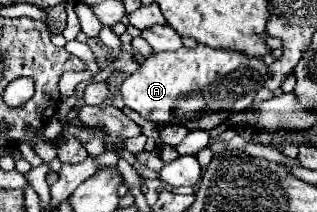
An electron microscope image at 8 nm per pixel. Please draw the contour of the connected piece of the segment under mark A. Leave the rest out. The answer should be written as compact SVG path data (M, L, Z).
M198 43L194 49L182 47L174 53L152 53L140 63L140 69L132 73L120 87L122 99L126 107L134 109L148 121L184 121L184 127L194 131L210 131L214 127L224 125L224 119L230 117L232 113L246 111L250 103L254 101L254 95L262 89L264 79L266 79L266 65L262 59L248 59L242 53L230 51L230 49L214 49L208 45Z

